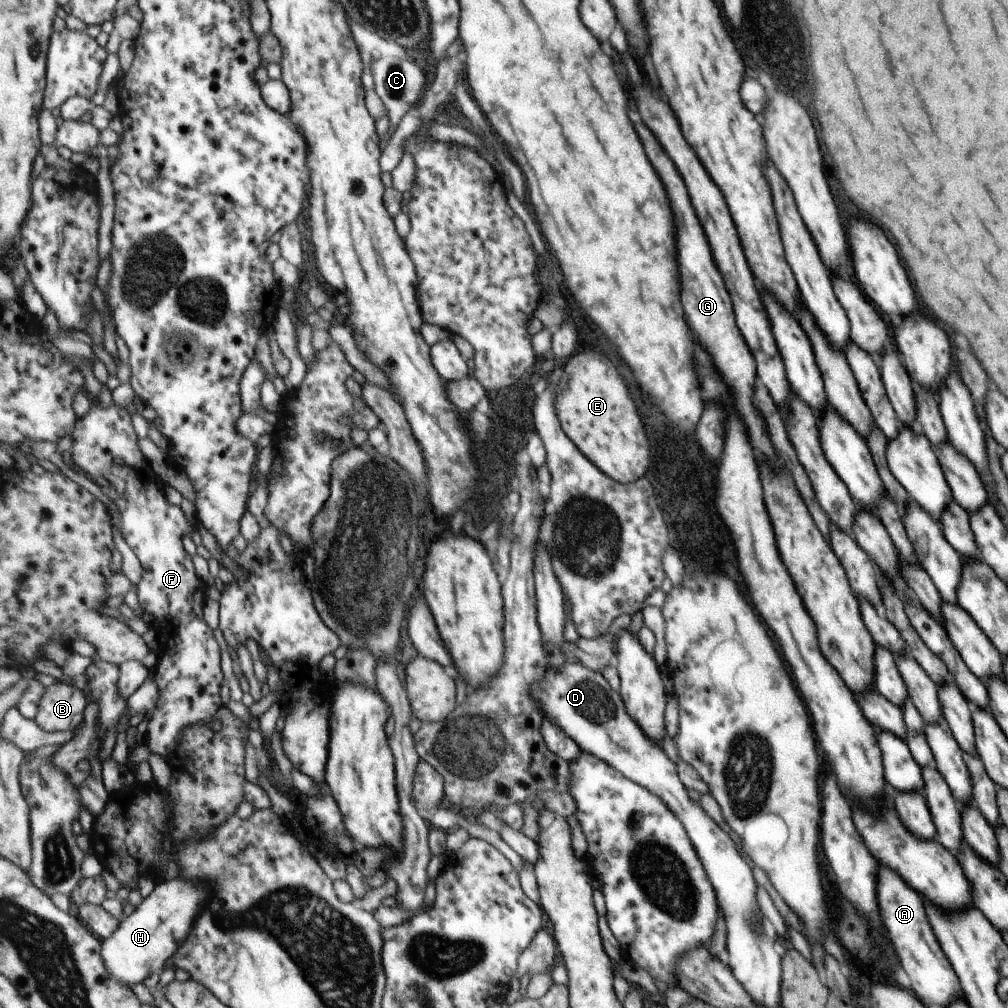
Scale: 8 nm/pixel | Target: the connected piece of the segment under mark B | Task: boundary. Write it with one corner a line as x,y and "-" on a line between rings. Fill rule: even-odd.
56,682
46,687
35,720
47,732
70,730
75,734
89,718
90,702
86,691
69,683

